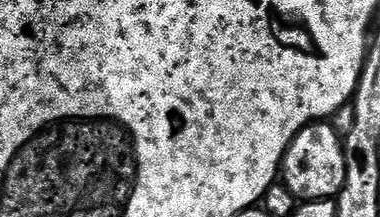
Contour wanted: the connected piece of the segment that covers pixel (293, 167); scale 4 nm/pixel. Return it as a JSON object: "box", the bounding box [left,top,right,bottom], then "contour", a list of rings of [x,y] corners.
{"box":[282,122,346,201],"contour":[[[328,122],[307,124],[290,142],[282,165],[282,183],[293,192],[297,201],[327,200],[339,196],[346,182],[346,154],[341,133]]]}

